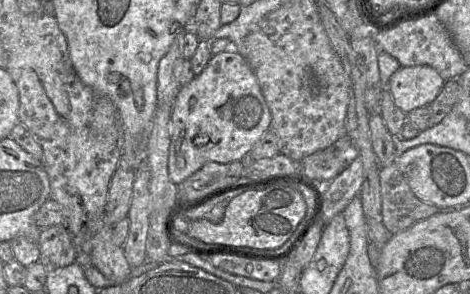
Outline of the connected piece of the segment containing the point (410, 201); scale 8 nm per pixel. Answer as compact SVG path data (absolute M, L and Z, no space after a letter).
M395 161L380 169L379 180L381 221L392 235L440 211L415 196Z

